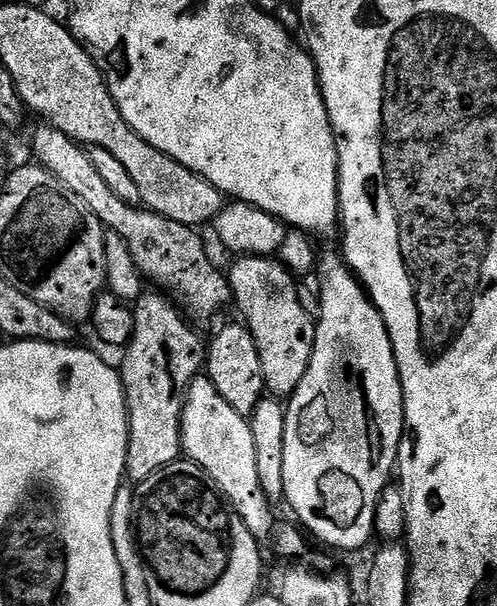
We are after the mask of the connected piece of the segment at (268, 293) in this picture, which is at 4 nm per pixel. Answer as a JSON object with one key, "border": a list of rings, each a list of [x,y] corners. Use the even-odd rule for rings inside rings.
{"border":[[[242,256],[234,259],[233,269],[228,269],[229,290],[232,303],[237,303],[241,311],[240,319],[249,329],[255,342],[255,350],[259,350],[259,363],[263,366],[263,378],[268,395],[273,398],[288,398],[303,382],[303,374],[307,374],[307,366],[311,366],[311,354],[315,350],[315,334],[317,325],[314,317],[309,317],[301,296],[297,293],[298,281],[285,267],[280,259],[268,256]]]}

